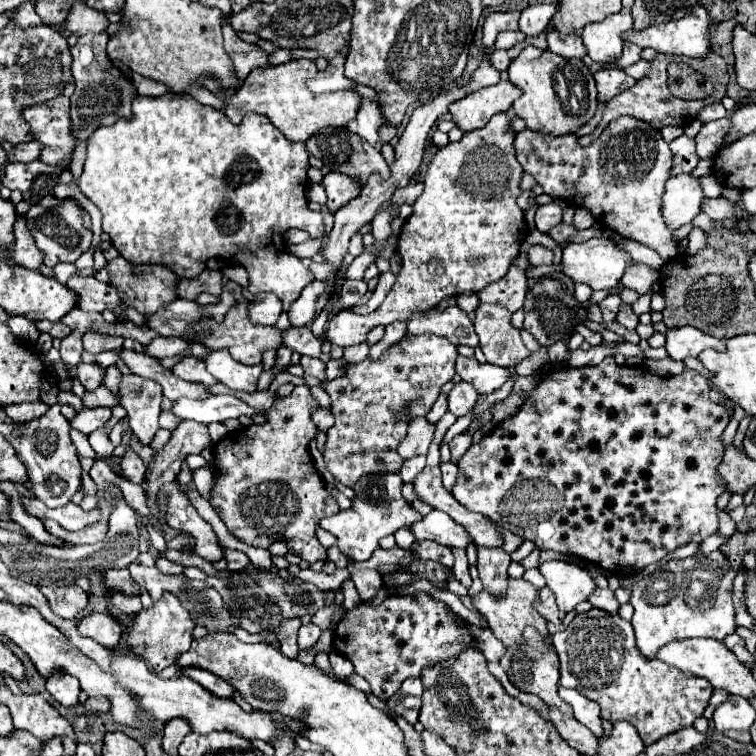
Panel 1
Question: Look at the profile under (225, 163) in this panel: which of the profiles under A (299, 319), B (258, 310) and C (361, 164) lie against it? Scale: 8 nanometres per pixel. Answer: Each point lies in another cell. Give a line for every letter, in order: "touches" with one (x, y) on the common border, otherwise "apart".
A: touches (299, 295)
B: touches (273, 294)
C: touches (307, 148)

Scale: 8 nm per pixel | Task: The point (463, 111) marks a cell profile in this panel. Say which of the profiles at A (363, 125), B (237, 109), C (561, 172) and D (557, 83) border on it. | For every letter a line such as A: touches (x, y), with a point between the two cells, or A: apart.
A: apart
B: apart
C: apart
D: touches (520, 94)

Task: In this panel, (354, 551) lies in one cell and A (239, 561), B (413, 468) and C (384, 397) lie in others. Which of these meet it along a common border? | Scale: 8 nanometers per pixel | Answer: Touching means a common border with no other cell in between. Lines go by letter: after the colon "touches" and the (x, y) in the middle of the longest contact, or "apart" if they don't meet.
A: apart
B: touches (401, 478)
C: touches (374, 473)

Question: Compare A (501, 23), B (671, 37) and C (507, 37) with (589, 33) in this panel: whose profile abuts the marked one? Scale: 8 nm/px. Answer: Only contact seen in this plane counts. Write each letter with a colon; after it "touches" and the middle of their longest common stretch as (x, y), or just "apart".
A: apart
B: touches (624, 32)
C: apart

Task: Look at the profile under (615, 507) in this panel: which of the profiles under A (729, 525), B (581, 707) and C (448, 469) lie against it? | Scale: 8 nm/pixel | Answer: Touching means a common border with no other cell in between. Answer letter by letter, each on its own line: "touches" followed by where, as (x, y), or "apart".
A: touches (718, 521)
B: apart
C: touches (456, 478)

